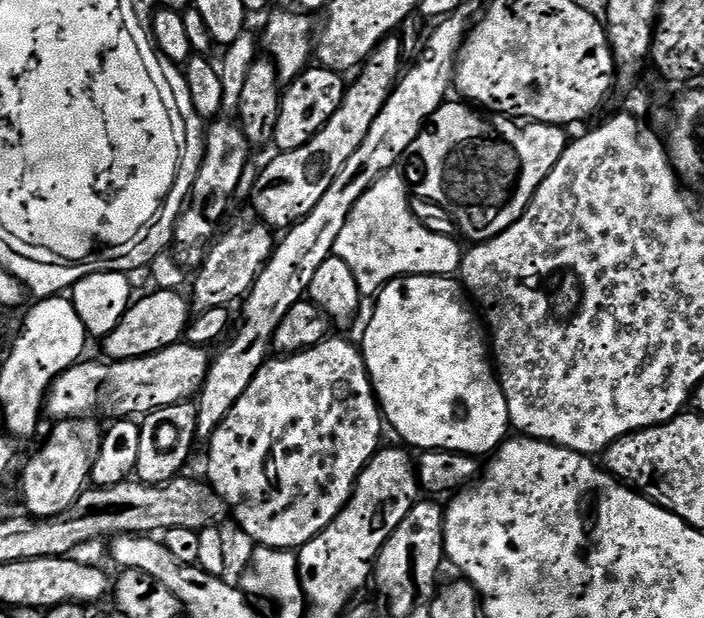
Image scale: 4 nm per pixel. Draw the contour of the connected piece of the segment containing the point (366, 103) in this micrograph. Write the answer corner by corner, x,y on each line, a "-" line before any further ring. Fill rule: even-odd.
393,34
385,38
374,51
368,55
359,69
356,81
347,85
342,106
330,118
330,122
306,146
298,150
280,152
260,172
260,188
256,192
254,211
269,228
287,230
297,224
318,202
322,194
330,190
330,182
338,178
342,166
350,162
354,150
366,142
366,134
370,134
370,126
374,118
386,106
397,80
402,75
400,56
405,55
404,45
399,35

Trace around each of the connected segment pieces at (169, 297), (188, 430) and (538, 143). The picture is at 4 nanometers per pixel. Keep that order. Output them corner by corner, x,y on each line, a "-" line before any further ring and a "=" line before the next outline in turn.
168,288
154,291
133,299
126,314
122,314
122,322
118,322
118,326
114,326
114,330
110,330
110,334
103,337
104,352
108,355
105,357
109,361
133,360
149,356
185,339
190,323
189,297
185,293
183,296
180,292
171,292
=
185,402
174,406
162,406
143,417
139,425
140,445
135,479
141,484
165,484
177,479
192,456
192,447
198,443
196,404
=
445,102
434,110
423,131
410,146
402,171
409,189
416,196
438,202
438,206
445,208
456,219
459,231
469,236
469,241
489,240
522,218
538,186
542,186
546,174
554,170
558,158
562,158
567,150
570,136
564,133
567,131
559,124
528,122
520,126
524,128
516,128
517,121
512,118
497,119
500,121
495,128
479,116
481,113
471,103
452,103

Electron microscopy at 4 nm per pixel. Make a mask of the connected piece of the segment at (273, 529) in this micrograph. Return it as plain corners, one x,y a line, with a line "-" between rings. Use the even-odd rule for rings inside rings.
329,338
323,340
318,346
308,348
304,352
293,352
281,355
279,358
269,359
254,374
254,382
246,386
246,394
234,402
230,414
226,414
224,421
214,430
214,434
207,441
208,444
208,476
207,483
224,500
228,507
231,519
236,519
236,524
253,540
253,545
261,548
283,548
285,550
299,550
303,544
310,542
346,506
346,502
352,497
352,488
356,479
360,477
360,471
372,461
372,455
379,452
382,447
380,435
386,432
386,421
381,413
380,404
376,401
376,391
372,389
372,379
368,373
368,367
364,361
363,351
356,348
348,340
335,340

